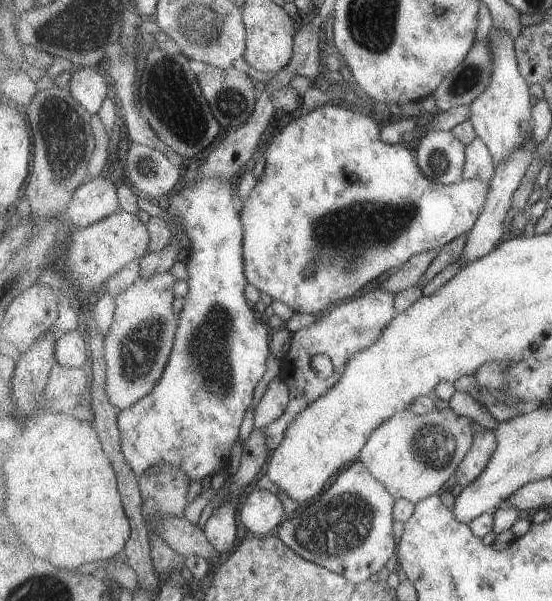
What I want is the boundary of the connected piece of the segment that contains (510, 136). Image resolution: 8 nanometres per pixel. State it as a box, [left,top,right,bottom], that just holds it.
[469,24,535,166]

